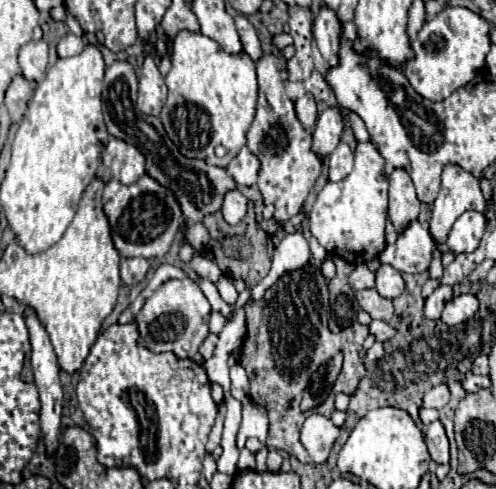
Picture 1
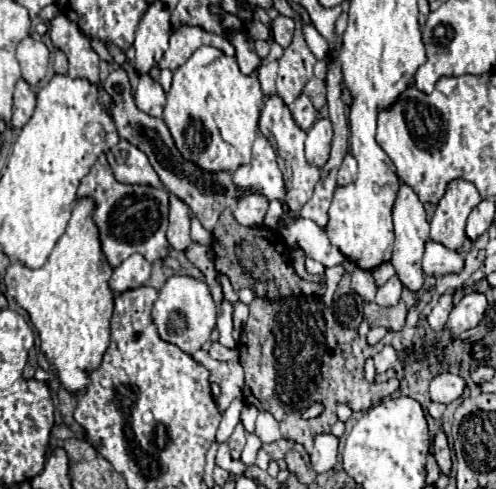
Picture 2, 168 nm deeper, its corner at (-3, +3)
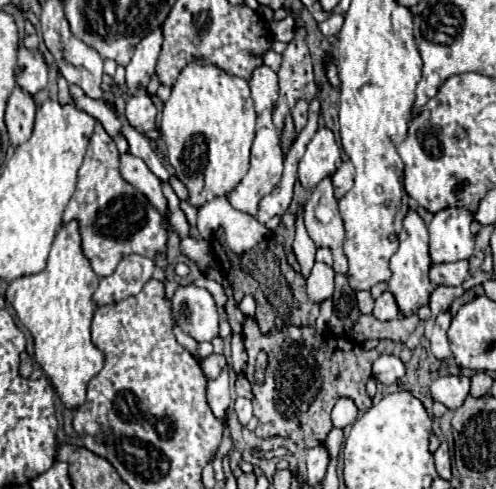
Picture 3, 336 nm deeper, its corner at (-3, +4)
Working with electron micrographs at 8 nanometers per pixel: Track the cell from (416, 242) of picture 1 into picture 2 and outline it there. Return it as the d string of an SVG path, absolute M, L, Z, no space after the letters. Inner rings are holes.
M426 242L426 252L422 258L424 274L428 276L444 276L444 274L458 274L464 268L464 256L456 250L444 248L436 242Z

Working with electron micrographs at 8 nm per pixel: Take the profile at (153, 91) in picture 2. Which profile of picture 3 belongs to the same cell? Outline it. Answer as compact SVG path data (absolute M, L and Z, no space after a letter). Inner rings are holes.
M142 93L142 95L134 95L126 103L124 113L128 115L128 121L132 123L132 127L136 127L136 131L144 133L144 131L148 131L148 127L152 127L156 123L158 109L154 105L154 99L148 93Z

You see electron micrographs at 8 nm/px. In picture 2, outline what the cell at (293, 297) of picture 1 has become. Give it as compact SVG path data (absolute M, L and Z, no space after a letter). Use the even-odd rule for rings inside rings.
M292 296L278 302L254 298L250 304L248 322L242 328L240 342L240 364L246 374L244 382L244 400L254 404L258 410L270 412L282 426L282 434L286 440L300 442L306 452L312 452L312 440L316 434L328 434L336 422L336 406L348 404L354 412L368 410L382 400L380 392L374 392L374 384L368 384L364 378L364 364L370 356L374 356L374 348L366 344L364 338L358 336L356 330L348 330L334 322L332 312L328 312L320 298L302 298ZM314 402L322 402L324 412L316 418L304 420L302 412Z

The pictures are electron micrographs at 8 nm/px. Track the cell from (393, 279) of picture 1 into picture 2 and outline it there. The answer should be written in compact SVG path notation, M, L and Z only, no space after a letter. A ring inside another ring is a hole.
M392 276L378 292L376 292L376 304L380 306L396 306L400 302L400 294L402 294L402 284L398 280L398 276Z

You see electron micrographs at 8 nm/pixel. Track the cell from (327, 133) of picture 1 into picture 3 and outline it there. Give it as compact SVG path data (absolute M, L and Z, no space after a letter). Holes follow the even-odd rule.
M318 127L310 143L306 145L306 153L298 165L300 183L310 189L320 179L332 175L340 163L340 147L336 145L334 133L328 127Z

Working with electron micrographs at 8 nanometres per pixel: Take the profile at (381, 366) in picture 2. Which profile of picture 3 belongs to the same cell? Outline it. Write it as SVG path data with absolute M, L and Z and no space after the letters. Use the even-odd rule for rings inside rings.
M380 355L374 365L374 379L384 383L384 385L392 385L394 381L398 381L404 375L404 363L396 357L396 355Z

